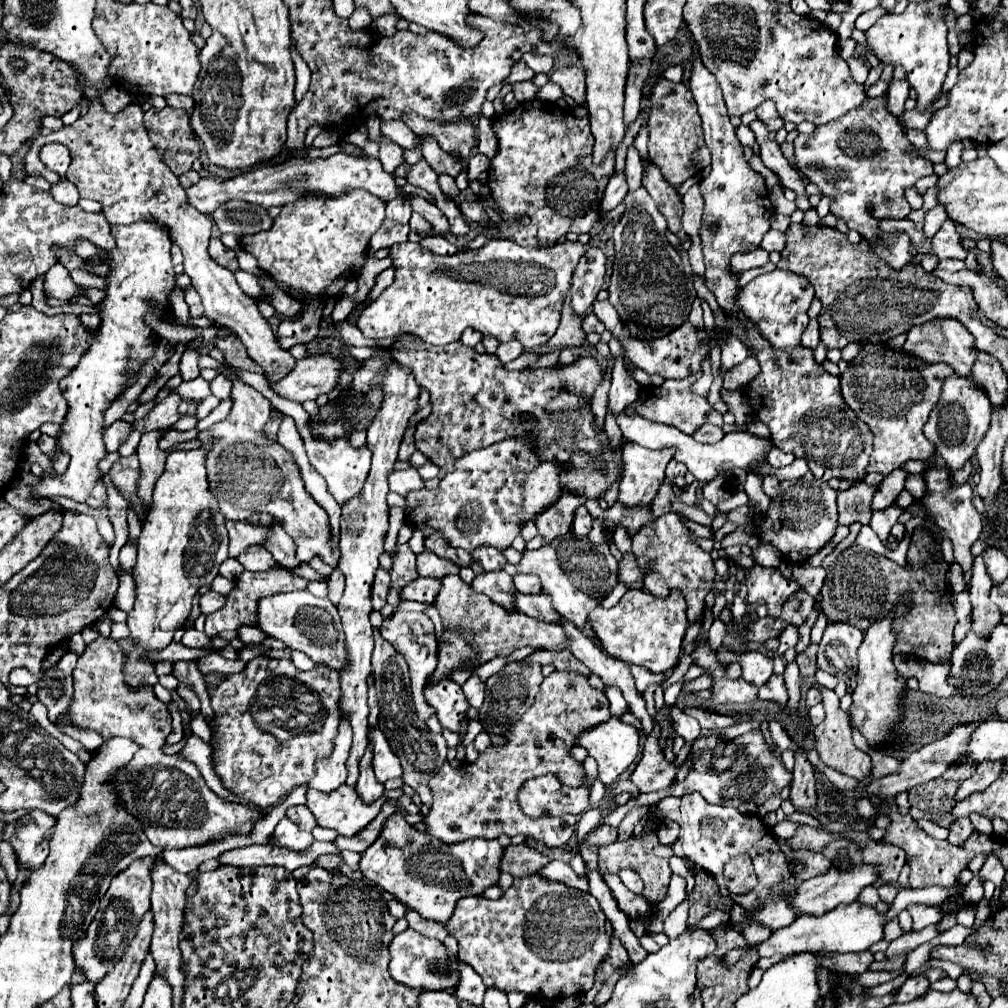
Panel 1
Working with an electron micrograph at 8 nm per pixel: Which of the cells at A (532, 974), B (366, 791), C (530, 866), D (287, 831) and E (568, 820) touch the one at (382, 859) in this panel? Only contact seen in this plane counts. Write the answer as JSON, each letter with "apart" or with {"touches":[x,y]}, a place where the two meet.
{"A":{"touches":[457,901]},"B":"apart","C":{"touches":[500,860]},"D":"apart","E":{"touches":[457,842]}}

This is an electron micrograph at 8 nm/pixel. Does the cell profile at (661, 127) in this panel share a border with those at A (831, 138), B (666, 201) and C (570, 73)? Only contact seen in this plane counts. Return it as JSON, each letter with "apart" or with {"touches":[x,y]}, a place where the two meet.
{"A":"apart","B":{"touches":[661,172]},"C":"apart"}

